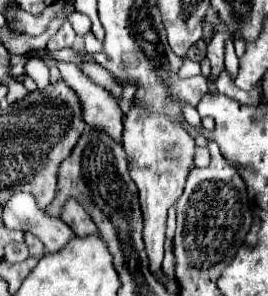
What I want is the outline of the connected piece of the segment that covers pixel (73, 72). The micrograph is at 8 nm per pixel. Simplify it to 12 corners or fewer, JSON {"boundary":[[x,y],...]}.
{"boundary":[[75,64],[59,66],[83,104],[83,120],[121,142],[123,112],[115,98]]}

